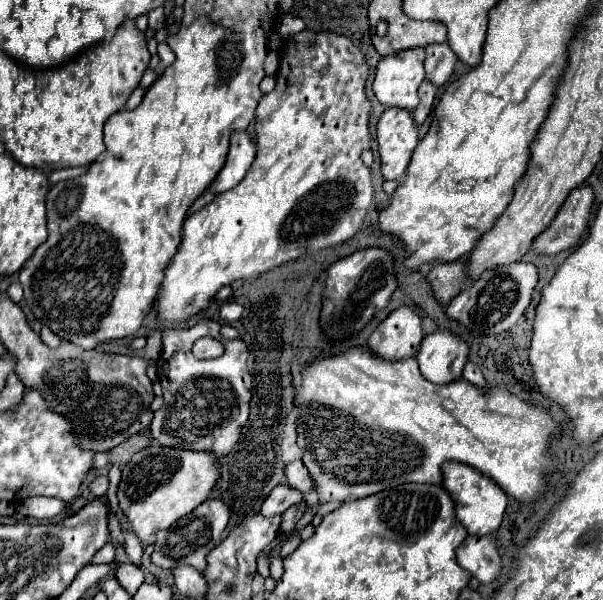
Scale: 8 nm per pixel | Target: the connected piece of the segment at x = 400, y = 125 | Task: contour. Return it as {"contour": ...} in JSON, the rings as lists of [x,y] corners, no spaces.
{"contour":[[[404,108],[384,110],[376,124],[376,142],[382,160],[382,176],[386,180],[400,180],[418,144],[418,126],[412,120],[412,112]]]}

